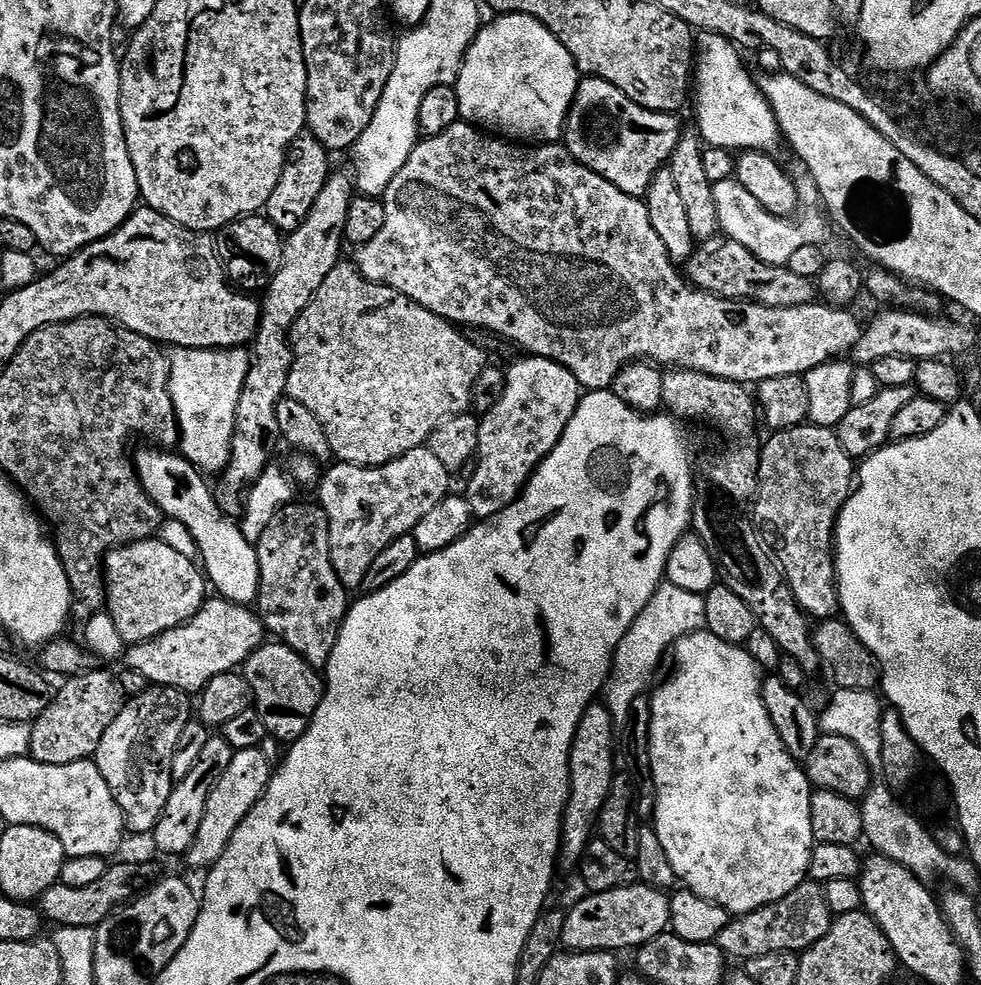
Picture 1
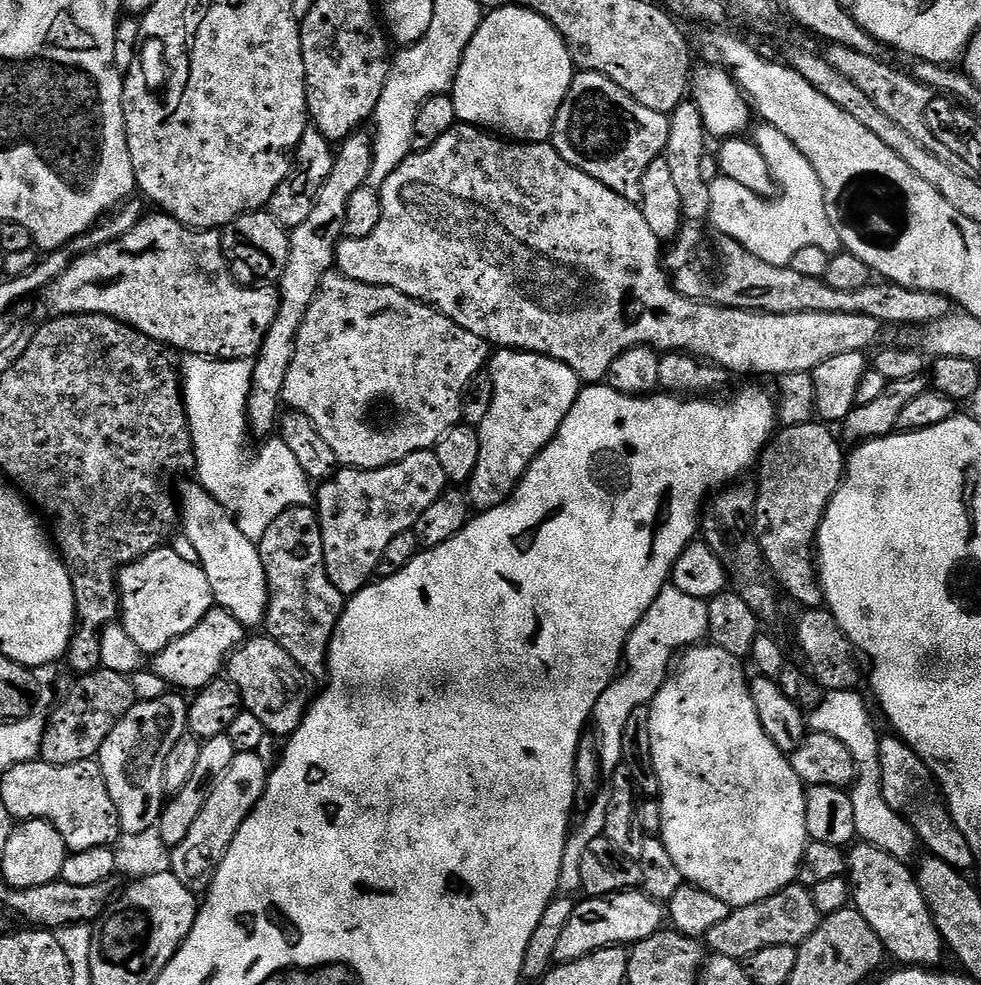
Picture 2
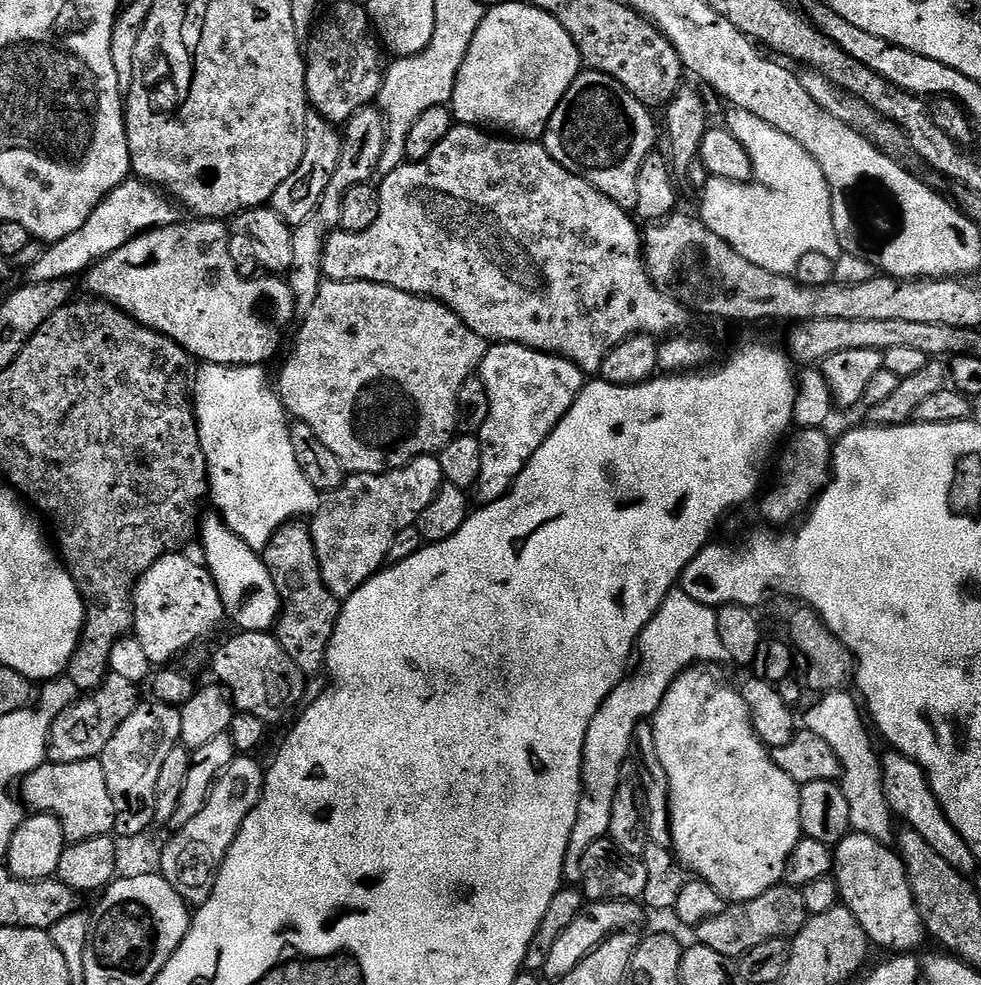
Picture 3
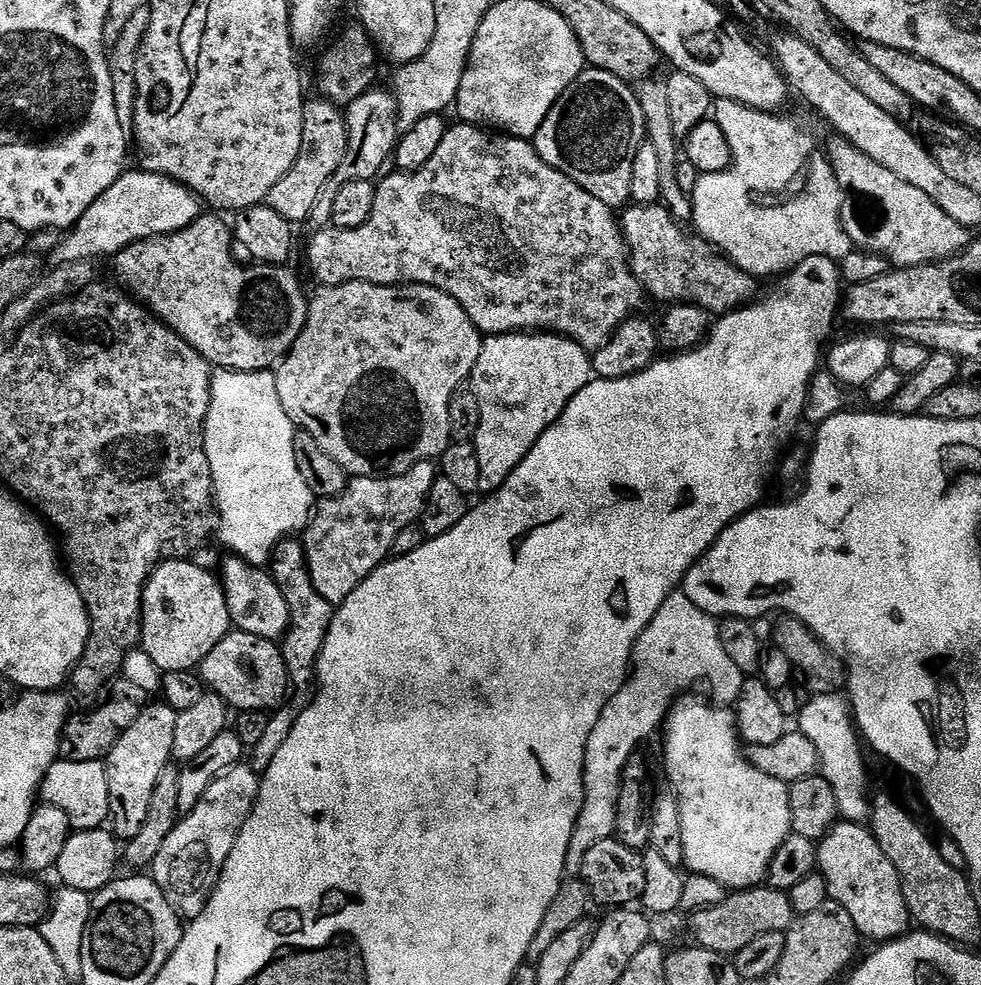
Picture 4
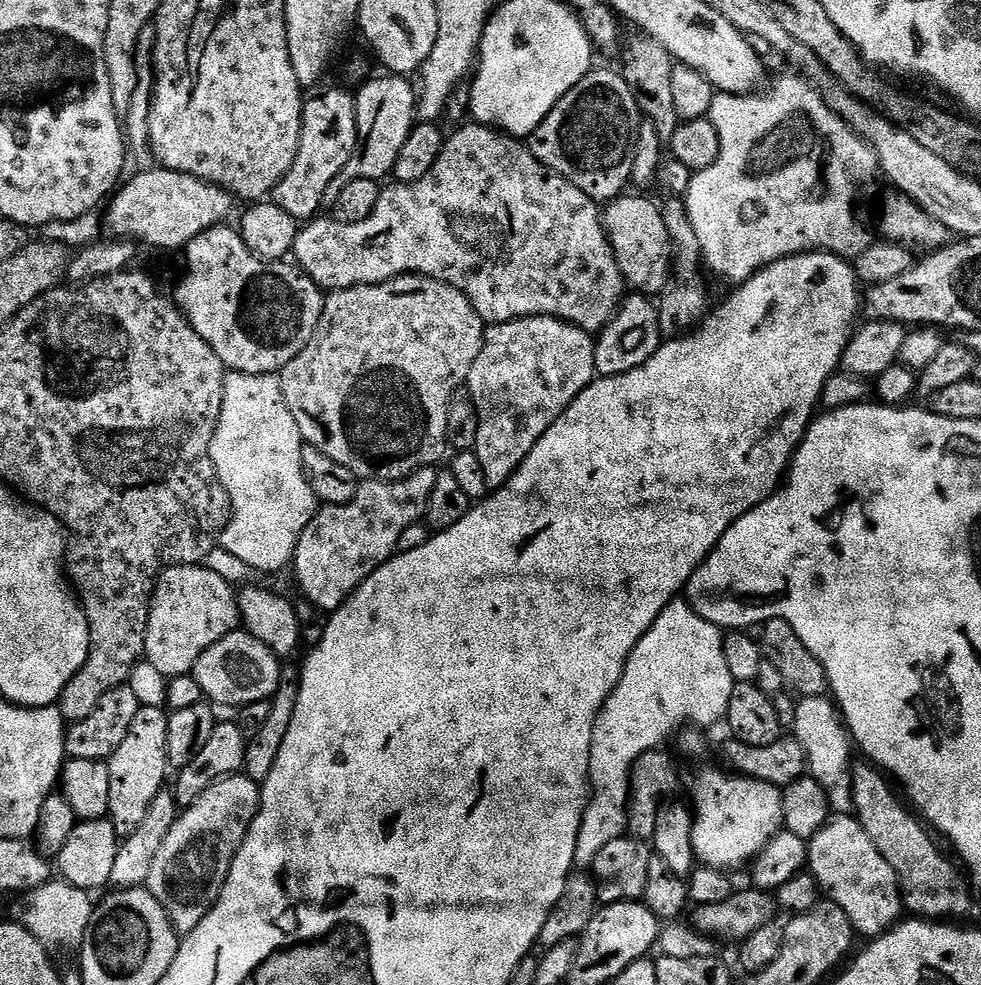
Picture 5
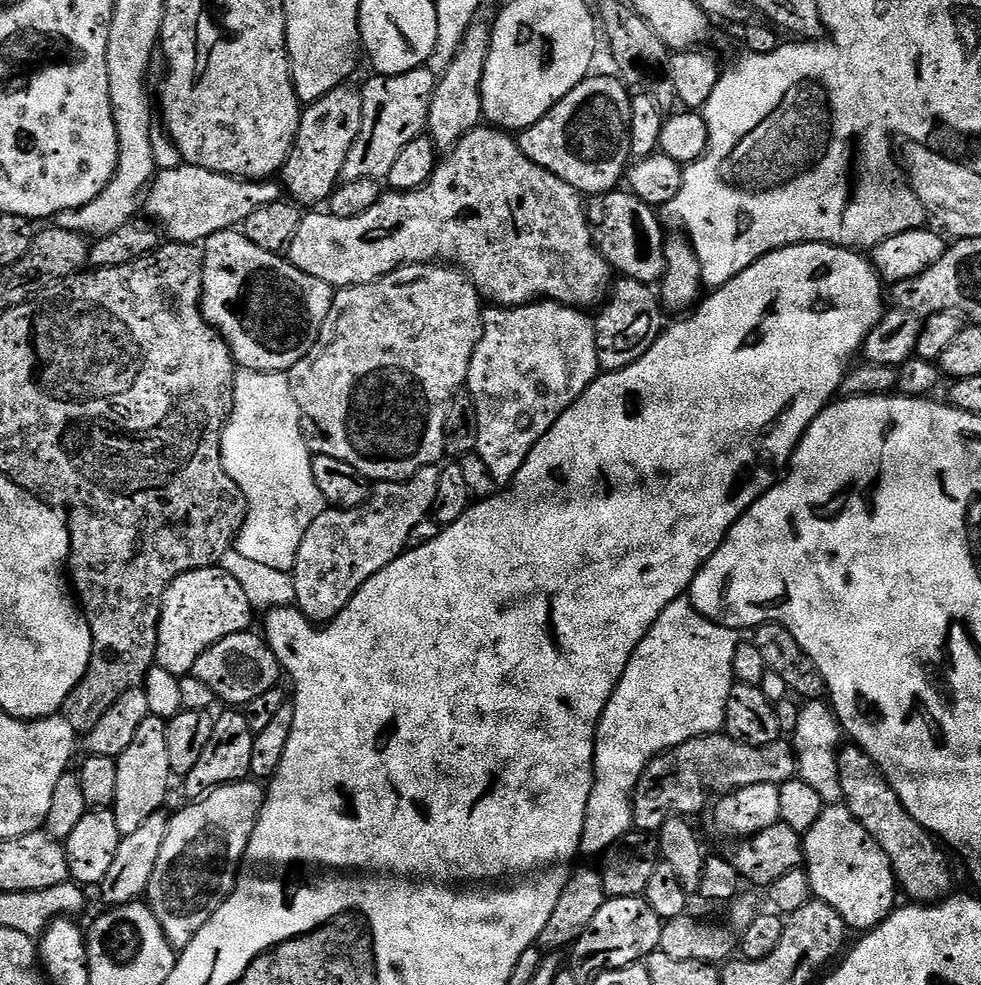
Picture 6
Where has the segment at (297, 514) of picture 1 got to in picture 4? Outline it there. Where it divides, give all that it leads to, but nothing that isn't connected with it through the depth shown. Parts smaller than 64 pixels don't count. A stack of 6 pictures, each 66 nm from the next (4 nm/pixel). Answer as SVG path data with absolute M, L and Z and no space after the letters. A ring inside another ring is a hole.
M289 538L280 541L276 555L270 561L270 575L276 581L278 590L282 590L282 598L286 598L288 611L288 633L282 636L282 651L284 661L288 667L288 679L291 687L308 688L313 687L316 680L316 663L326 642L326 634L330 634L334 605L326 602L322 594L314 588L314 582L310 576L306 550L299 539Z

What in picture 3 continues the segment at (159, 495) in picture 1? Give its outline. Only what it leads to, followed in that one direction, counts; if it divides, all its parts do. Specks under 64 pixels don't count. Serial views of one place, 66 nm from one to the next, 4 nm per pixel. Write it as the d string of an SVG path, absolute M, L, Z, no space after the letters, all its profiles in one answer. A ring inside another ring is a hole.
M211 515L203 517L198 528L198 540L205 548L207 569L218 586L225 617L233 620L241 632L272 632L276 626L278 601L270 570L264 564L261 553L250 550L250 546L230 531L219 515Z

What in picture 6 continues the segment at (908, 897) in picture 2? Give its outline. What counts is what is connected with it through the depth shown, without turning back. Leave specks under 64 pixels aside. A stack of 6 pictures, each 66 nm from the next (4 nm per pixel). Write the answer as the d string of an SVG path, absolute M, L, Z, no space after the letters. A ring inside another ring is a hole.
M843 803L825 807L818 822L803 833L802 867L810 878L813 897L838 910L845 925L857 928L857 933L877 928L897 907L898 885L890 858Z

